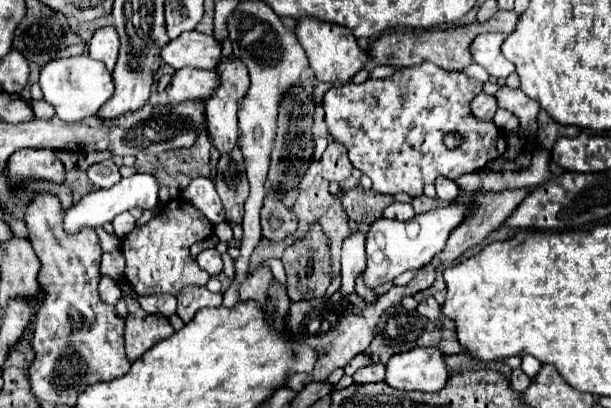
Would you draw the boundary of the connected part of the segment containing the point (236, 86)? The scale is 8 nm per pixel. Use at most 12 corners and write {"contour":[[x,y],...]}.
{"contour":[[221,58],[219,88],[205,104],[219,152],[239,138],[237,100],[249,88],[247,66]]}

